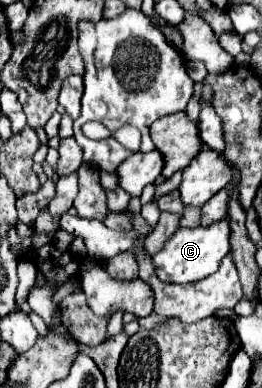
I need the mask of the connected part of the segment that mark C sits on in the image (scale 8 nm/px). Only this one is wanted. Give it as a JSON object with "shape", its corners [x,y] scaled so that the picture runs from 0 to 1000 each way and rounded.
{"shape":[[[847,564],[794,585],[687,585],[664,611],[603,647],[580,673],[626,729],[733,729],[832,698],[847,668],[878,652],[878,564]]]}

